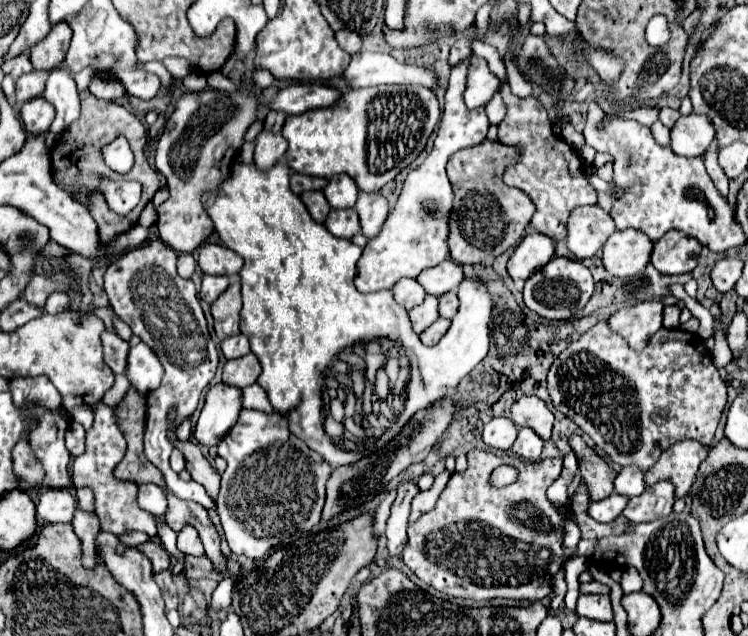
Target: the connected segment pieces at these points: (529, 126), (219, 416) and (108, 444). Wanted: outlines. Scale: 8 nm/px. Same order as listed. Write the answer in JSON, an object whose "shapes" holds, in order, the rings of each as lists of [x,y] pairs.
{"shapes":[[[[474,40],[472,52],[480,58],[486,58],[490,72],[502,80],[500,94],[504,98],[504,104],[508,106],[508,114],[498,126],[498,140],[502,144],[514,144],[522,148],[522,158],[516,164],[508,166],[508,170],[504,172],[504,184],[520,188],[536,204],[536,218],[532,216],[532,226],[536,228],[536,232],[550,236],[552,240],[562,240],[566,238],[566,220],[572,208],[596,204],[596,190],[588,184],[588,180],[582,174],[580,156],[572,146],[568,146],[562,138],[558,138],[552,132],[548,112],[536,98],[516,98],[510,92],[506,68],[494,46]]],[[[218,384],[208,390],[206,404],[200,412],[198,424],[194,428],[194,438],[202,446],[218,446],[218,442],[232,430],[238,414],[242,410],[240,390],[234,386]]],[[[102,400],[96,402],[94,406],[94,422],[92,428],[86,432],[86,452],[74,458],[72,464],[72,482],[76,488],[90,486],[94,490],[96,498],[96,514],[100,518],[100,528],[112,534],[124,534],[130,530],[140,530],[146,532],[148,536],[156,538],[158,528],[156,528],[156,518],[142,510],[136,502],[138,486],[134,482],[122,482],[114,478],[114,470],[120,464],[120,460],[126,454],[126,438],[124,432],[118,426],[118,416],[112,406],[106,406]]]]}

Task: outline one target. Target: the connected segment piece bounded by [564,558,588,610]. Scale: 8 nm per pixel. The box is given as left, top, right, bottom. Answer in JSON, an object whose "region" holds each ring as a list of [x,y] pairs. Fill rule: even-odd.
{"region":[[[570,558],[568,562],[566,562],[566,566],[564,566],[564,570],[566,570],[566,582],[568,582],[568,594],[566,594],[566,598],[564,598],[564,604],[566,604],[566,608],[576,608],[576,600],[578,600],[578,596],[580,596],[580,592],[578,592],[578,586],[580,586],[580,582],[578,582],[578,576],[580,576],[580,572],[584,572],[588,568],[588,560],[586,558]]]}

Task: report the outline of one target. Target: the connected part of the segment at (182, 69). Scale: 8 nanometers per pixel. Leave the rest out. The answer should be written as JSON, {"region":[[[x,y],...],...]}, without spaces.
{"region":[[[166,57],[163,60],[166,69],[176,78],[182,80],[191,73],[190,66],[184,58]]]}

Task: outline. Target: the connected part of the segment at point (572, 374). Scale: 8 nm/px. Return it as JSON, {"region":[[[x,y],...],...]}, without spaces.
{"region":[[[606,322],[592,326],[552,362],[548,372],[548,394],[556,410],[580,426],[616,464],[638,466],[644,472],[654,466],[668,446],[680,440],[694,438],[702,444],[710,444],[726,406],[726,382],[720,378],[718,368],[712,364],[712,354],[698,334],[680,328],[660,328],[646,350],[634,352],[626,346],[624,338],[610,334]]]}

